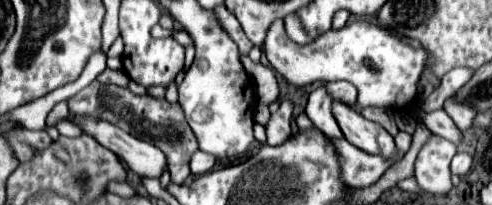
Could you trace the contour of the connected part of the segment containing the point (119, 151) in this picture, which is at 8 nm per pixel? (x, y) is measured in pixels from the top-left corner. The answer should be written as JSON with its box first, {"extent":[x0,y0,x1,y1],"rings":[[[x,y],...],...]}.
{"extent":[73,116,167,178],"rings":[[[73,116],[73,118],[79,120],[85,134],[93,136],[99,144],[115,152],[123,162],[127,162],[127,166],[135,174],[147,178],[161,178],[161,174],[167,170],[167,158],[163,152],[159,152],[155,144],[139,140],[103,120],[99,122],[87,116]]]}

